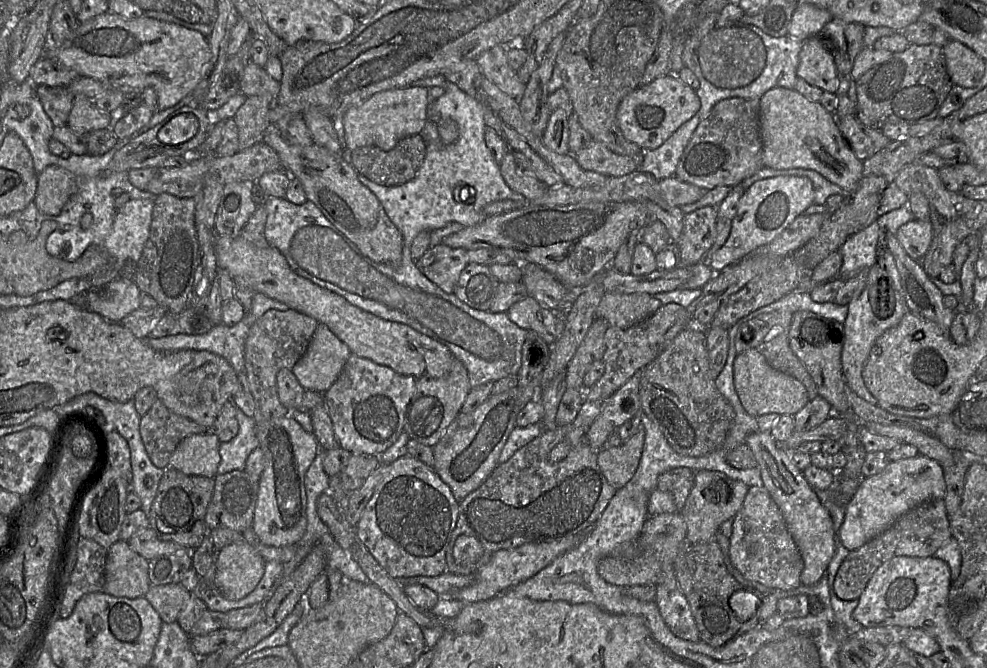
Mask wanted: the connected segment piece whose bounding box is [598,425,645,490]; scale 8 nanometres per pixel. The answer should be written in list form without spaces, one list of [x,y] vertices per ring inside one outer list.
[[[640,425],[637,433],[627,442],[601,449],[598,466],[607,482],[616,490],[625,486],[639,465],[645,442],[645,430]]]

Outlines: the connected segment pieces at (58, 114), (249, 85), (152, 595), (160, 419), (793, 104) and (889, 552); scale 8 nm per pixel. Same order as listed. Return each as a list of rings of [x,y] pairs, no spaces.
[[[35,86],[35,92],[54,127],[66,126],[74,95],[67,87]]]
[[[253,61],[246,64],[240,84],[240,93],[245,96],[273,96],[276,99],[280,88],[280,81],[273,79],[265,68]]]
[[[173,583],[150,585],[144,597],[159,614],[163,623],[172,623],[177,621],[180,611],[190,600],[192,593],[180,583]]]
[[[158,398],[140,420],[147,454],[156,467],[163,469],[170,468],[170,456],[182,439],[207,431],[206,427],[170,411]]]
[[[776,87],[759,99],[760,135],[762,141],[762,166],[776,170],[813,170],[837,185],[843,193],[854,192],[859,184],[863,163],[855,156],[843,138],[834,114],[827,112],[819,102],[811,102],[794,89]]]
[[[944,499],[926,501],[900,516],[889,528],[874,537],[860,548],[850,551],[834,578],[833,590],[836,596],[843,600],[858,600],[869,580],[879,566],[897,556],[928,557],[952,538],[949,518]]]

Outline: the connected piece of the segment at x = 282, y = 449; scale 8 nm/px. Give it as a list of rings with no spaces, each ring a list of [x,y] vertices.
[[[290,415],[272,419],[265,425],[256,425],[256,434],[259,447],[264,454],[264,469],[259,478],[252,529],[264,545],[283,547],[297,544],[304,536],[307,527],[305,475],[321,447],[314,433],[304,430],[300,423]]]

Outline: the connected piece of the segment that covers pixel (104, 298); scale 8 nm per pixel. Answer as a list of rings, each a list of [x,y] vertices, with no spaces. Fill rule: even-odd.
[[[116,278],[104,287],[87,293],[86,309],[114,323],[119,323],[141,305],[142,293],[136,283],[130,279]]]

